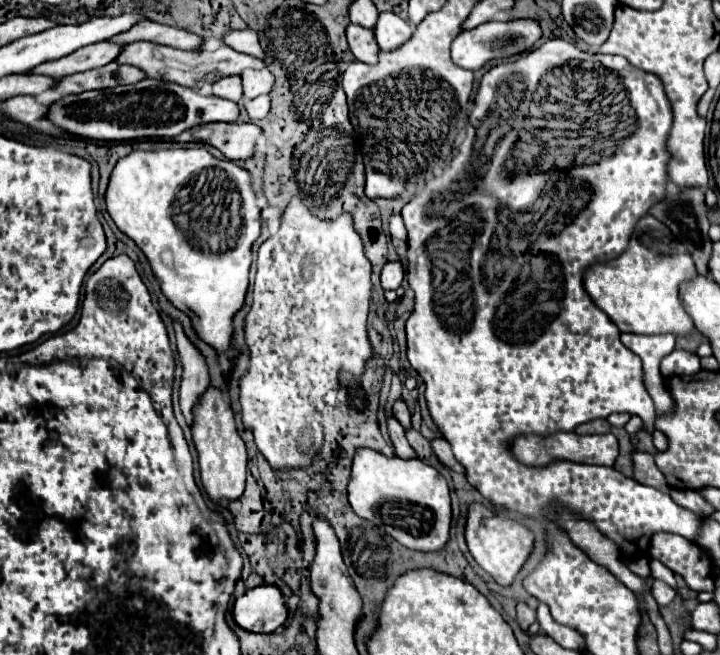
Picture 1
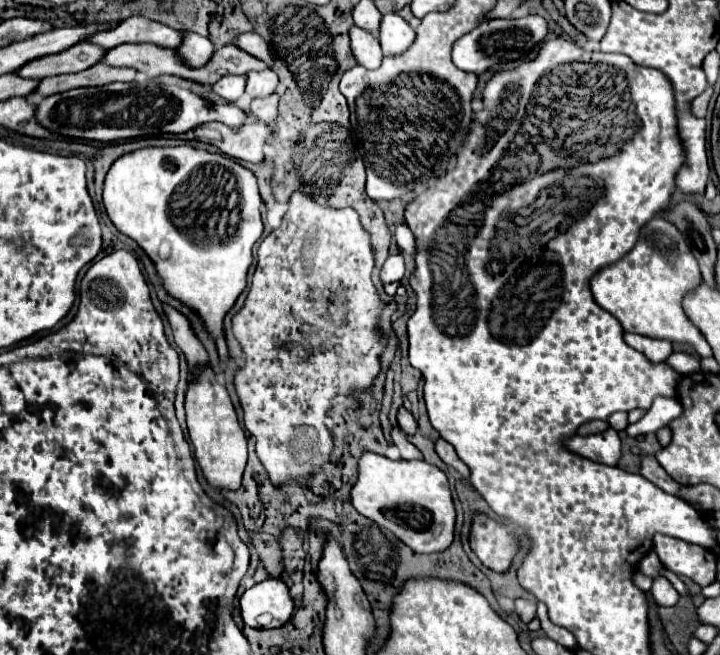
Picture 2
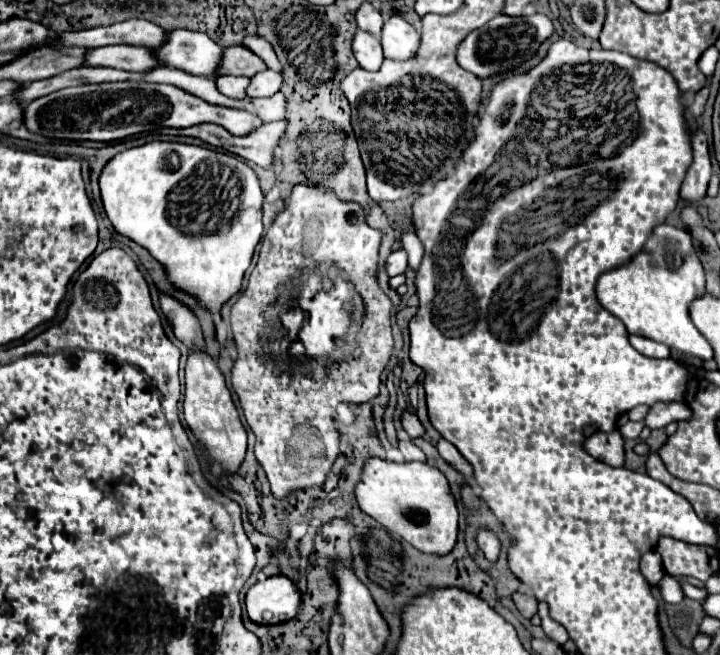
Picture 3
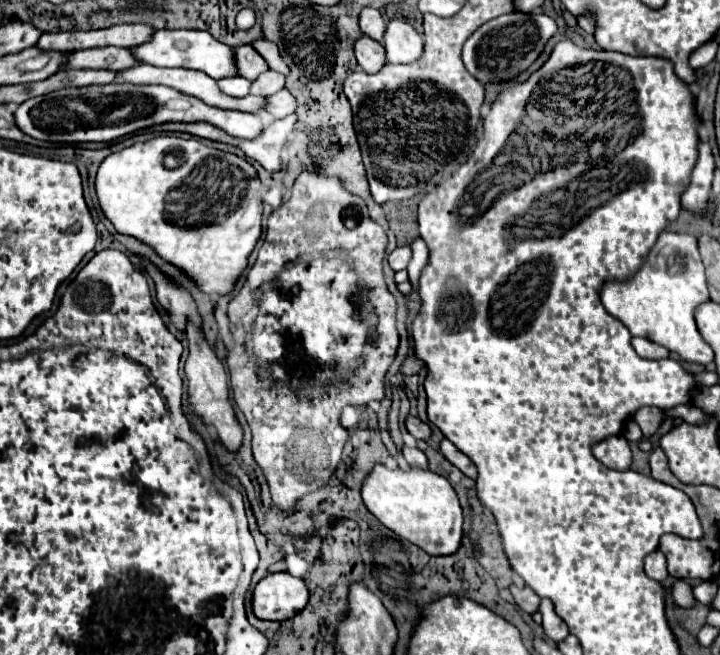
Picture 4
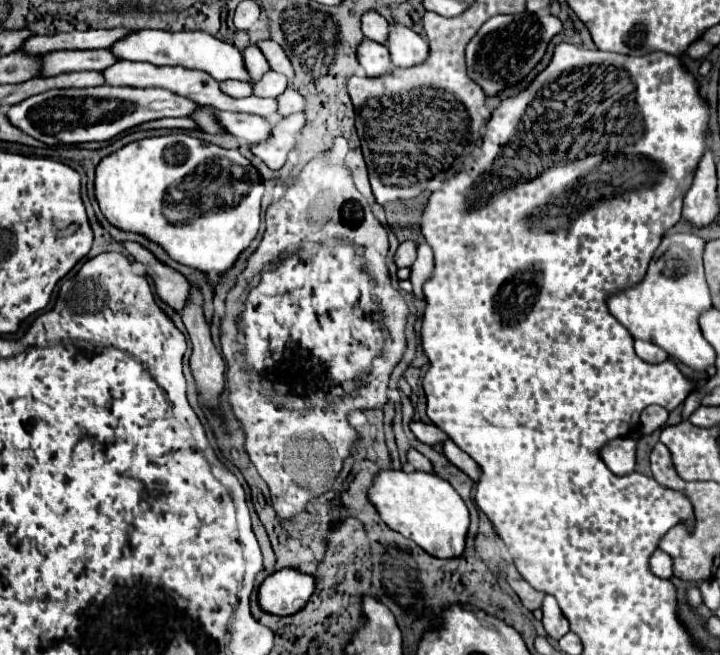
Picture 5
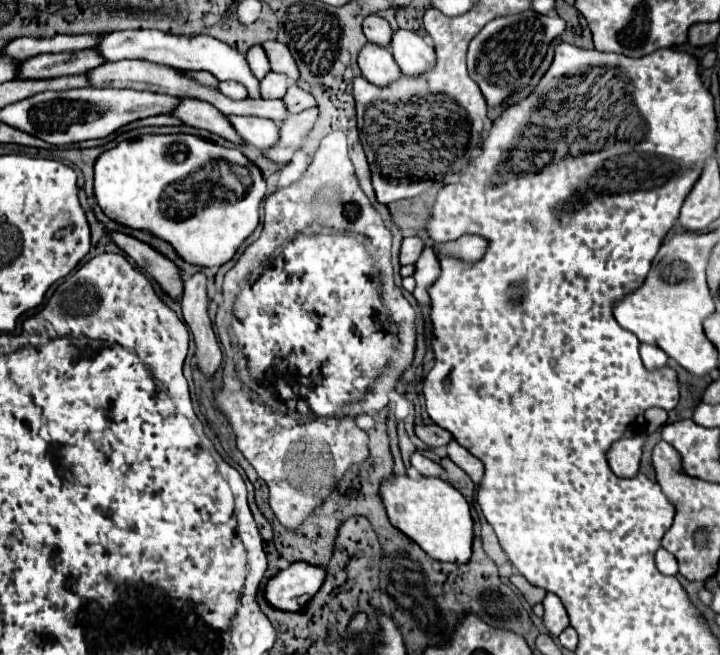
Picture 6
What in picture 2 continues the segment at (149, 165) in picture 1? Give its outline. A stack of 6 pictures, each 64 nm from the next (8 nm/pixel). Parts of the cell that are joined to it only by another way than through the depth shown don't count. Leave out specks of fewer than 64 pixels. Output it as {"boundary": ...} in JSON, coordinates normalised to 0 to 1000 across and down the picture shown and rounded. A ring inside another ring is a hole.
{"boundary":[[[208,223],[167,238],[153,253],[142,293],[144,318],[156,342],[211,394],[228,440],[281,482],[294,516],[308,510],[311,479],[342,440],[342,415],[350,403],[350,376],[367,351],[361,324],[333,330],[325,357],[314,357],[311,366],[272,376],[258,363],[258,354],[242,342],[247,318],[242,321],[236,311],[247,311],[247,296],[258,296],[258,272],[294,272],[306,269],[306,263],[344,263],[325,253],[322,241],[311,235],[294,235],[267,223]]]}

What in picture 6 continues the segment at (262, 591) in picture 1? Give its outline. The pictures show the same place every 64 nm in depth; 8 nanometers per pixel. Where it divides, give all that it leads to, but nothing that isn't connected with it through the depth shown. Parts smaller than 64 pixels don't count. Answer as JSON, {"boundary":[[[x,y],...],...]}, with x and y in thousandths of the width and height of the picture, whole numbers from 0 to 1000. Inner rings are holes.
{"boundary":[[[408,858],[397,870],[389,870],[369,892],[369,916],[389,931],[414,934],[450,892],[450,867],[436,867],[436,861]]]}

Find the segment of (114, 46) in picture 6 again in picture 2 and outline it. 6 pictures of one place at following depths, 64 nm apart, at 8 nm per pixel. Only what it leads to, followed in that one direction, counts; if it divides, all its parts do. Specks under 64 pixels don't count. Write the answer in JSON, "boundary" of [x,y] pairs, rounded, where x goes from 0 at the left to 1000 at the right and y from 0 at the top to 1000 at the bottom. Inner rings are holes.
{"boundary":[[[253,49],[253,55],[256,67],[244,73],[244,85],[253,98],[261,98],[264,104],[281,104],[289,98],[289,92],[294,92],[300,73],[286,55],[278,55],[272,49]]]}

